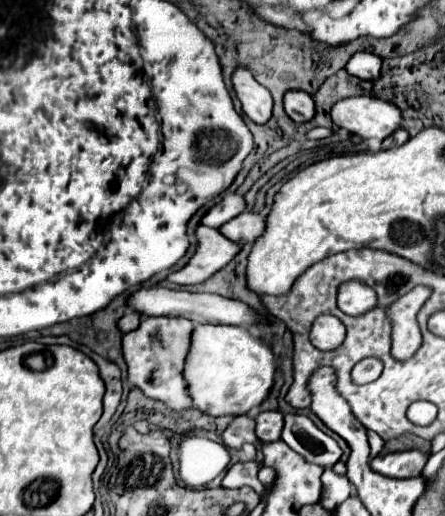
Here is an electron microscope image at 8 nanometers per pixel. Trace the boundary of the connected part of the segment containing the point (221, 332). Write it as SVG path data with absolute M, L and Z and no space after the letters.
M197 325L191 335L191 345L185 361L185 383L193 407L199 411L221 415L245 415L263 403L273 387L275 355L273 351L251 337L245 327L235 325Z

